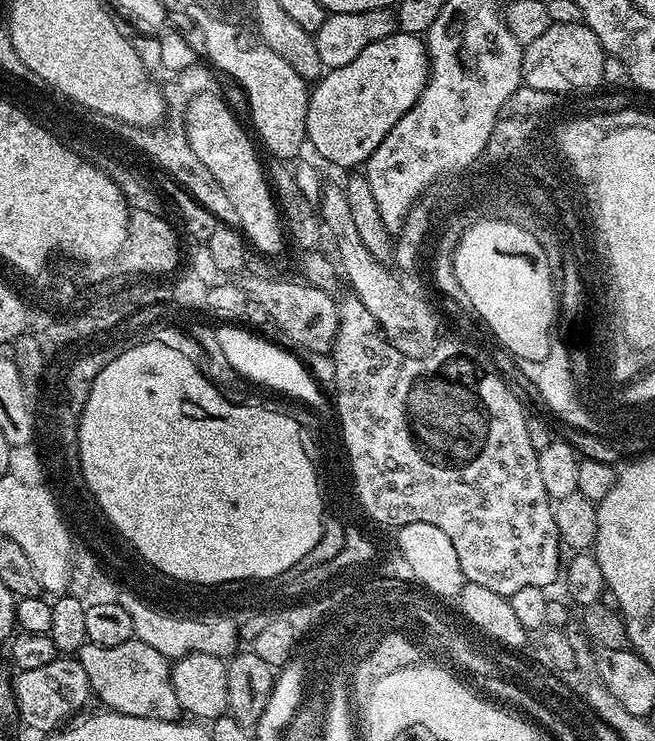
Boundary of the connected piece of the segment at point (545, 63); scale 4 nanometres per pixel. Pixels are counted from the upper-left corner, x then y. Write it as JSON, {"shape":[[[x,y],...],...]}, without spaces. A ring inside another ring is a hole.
{"shape":[[[551,24],[546,34],[534,42],[523,45],[524,57],[522,58],[523,83],[534,90],[554,91],[559,94],[580,94],[583,88],[596,88],[604,84],[602,66],[606,55],[604,48],[598,42],[598,34],[590,30],[587,24]]]}

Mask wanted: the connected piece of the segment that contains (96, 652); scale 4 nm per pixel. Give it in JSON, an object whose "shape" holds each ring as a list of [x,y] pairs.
{"shape":[[[133,638],[122,642],[122,646],[85,643],[78,651],[78,659],[86,678],[90,678],[92,694],[102,698],[110,712],[159,720],[174,720],[181,715],[178,694],[174,694],[172,685],[172,664],[146,642]]]}

